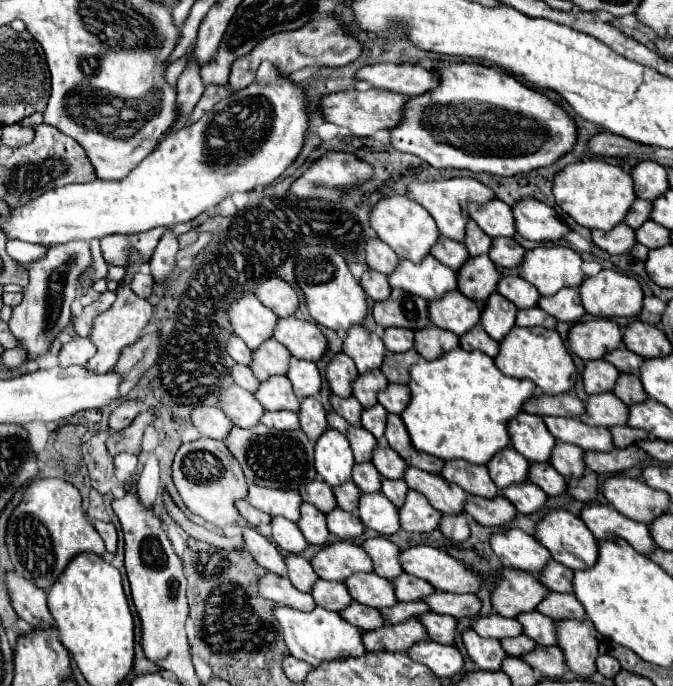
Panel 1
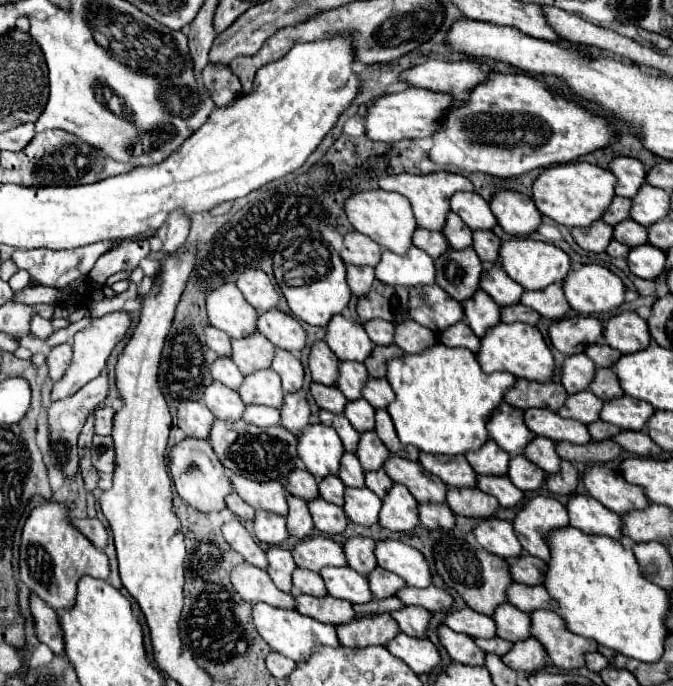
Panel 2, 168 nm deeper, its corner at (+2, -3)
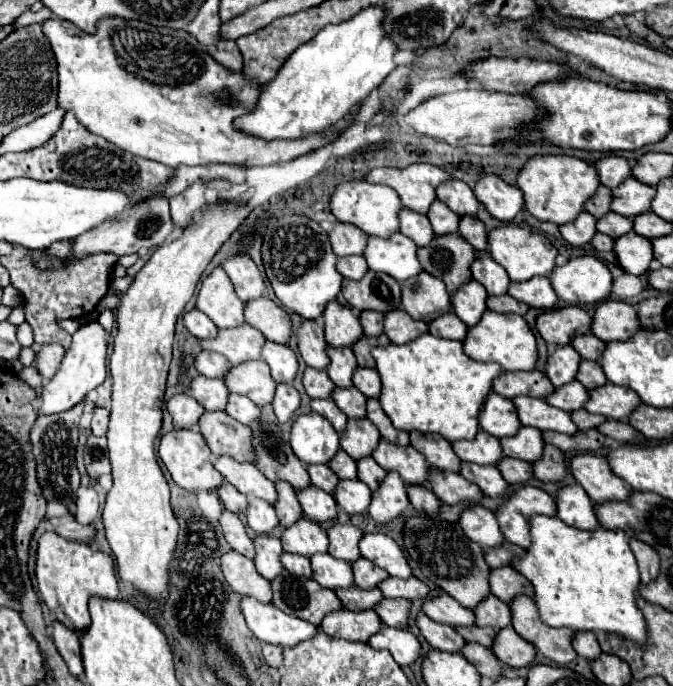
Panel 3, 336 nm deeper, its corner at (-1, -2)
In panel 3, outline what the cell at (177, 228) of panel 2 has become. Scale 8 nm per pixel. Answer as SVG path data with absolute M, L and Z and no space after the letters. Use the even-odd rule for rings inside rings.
M195 182L193 186L189 186L189 190L185 190L185 194L179 194L177 198L169 200L171 220L177 230L185 230L189 226L189 222L193 220L193 216L199 214L199 210L203 208L203 204L205 204L203 190L205 190L205 184Z

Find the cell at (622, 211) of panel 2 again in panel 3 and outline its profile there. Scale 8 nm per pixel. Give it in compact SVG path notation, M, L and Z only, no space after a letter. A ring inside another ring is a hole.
M607 186L597 188L597 194L589 200L587 212L593 214L595 218L603 218L605 214L611 212L611 190Z

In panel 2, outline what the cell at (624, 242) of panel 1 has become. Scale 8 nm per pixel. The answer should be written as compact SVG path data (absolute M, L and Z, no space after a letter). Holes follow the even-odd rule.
M604 221L594 223L594 227L574 227L570 233L572 233L574 241L576 241L582 249L592 251L592 253L602 253L602 251L606 251L606 245L608 245L610 239L612 239L612 227L606 225Z

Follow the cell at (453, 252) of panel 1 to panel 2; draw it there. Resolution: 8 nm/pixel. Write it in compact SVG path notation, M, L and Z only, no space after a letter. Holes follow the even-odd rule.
M416 227L416 229L414 229L412 243L414 243L418 249L426 251L432 259L440 257L440 255L448 249L448 243L446 243L446 239L442 237L440 231L424 231L422 227Z

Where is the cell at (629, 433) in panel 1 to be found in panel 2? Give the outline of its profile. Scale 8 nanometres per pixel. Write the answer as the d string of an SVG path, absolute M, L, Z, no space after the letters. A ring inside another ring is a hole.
M594 421L588 425L588 433L590 433L592 441L604 441L604 439L610 439L616 433L620 433L620 427L614 427L612 423L606 423L606 421Z

